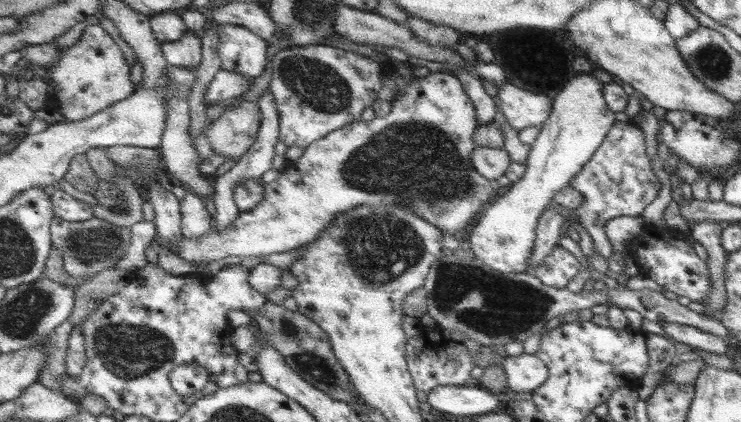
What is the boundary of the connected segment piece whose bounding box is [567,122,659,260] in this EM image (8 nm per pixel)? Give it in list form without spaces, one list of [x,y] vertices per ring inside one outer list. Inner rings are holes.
[[[613,122],[611,130],[603,138],[601,146],[595,150],[591,160],[581,168],[579,174],[567,184],[579,190],[585,198],[583,206],[577,208],[577,218],[581,228],[589,234],[595,252],[609,260],[613,256],[613,246],[605,238],[605,224],[617,216],[641,216],[643,208],[657,196],[659,182],[651,170],[651,162],[645,158],[643,132],[631,122]]]

